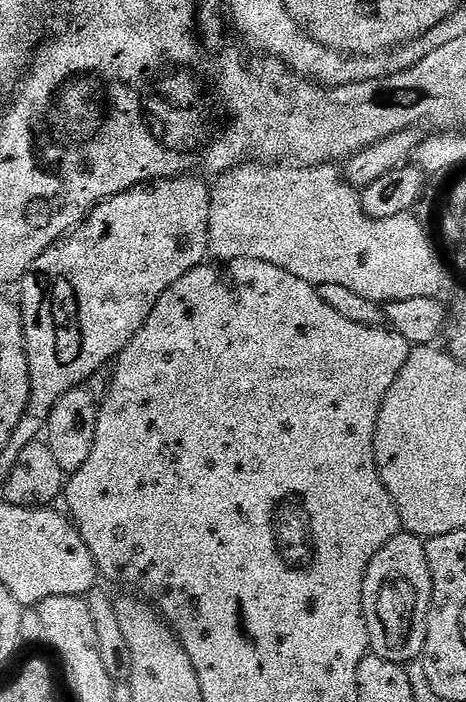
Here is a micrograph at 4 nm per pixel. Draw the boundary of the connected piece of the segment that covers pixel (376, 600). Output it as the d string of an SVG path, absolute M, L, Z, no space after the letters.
M401 530L394 538L390 538L390 542L386 542L386 546L382 546L382 550L378 550L378 554L374 554L366 570L362 606L368 627L368 647L375 655L386 658L386 662L407 666L419 661L424 654L426 622L432 601L432 575L424 546L425 541L421 537L411 536L409 532Z

